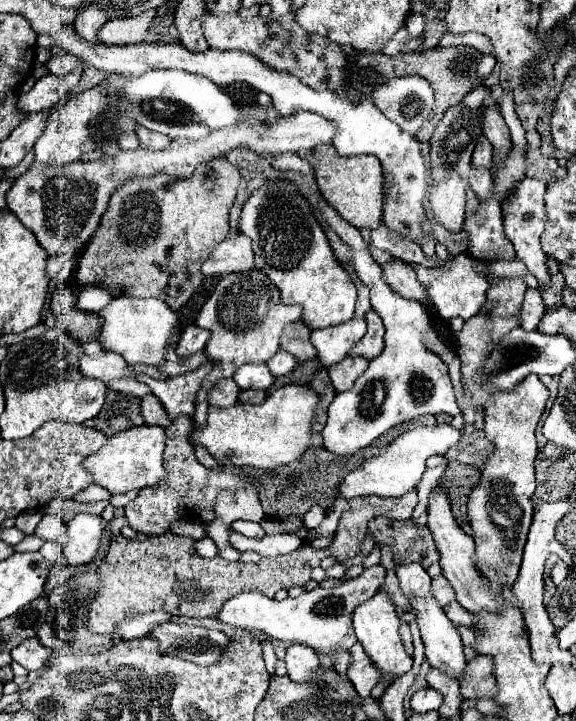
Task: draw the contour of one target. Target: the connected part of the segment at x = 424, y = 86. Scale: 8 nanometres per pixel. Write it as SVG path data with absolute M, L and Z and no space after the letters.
M394 77L374 91L374 105L402 131L416 135L432 113L434 91L422 77Z

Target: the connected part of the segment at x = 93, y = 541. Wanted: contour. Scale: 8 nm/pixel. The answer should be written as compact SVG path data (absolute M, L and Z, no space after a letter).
M78 513L68 523L68 545L66 545L66 561L68 565L86 565L90 563L102 543L104 521L100 515Z

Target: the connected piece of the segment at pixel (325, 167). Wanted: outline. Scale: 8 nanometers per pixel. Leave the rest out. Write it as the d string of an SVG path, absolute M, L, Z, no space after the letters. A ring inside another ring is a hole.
M316 145L316 149L300 153L316 175L316 183L324 199L336 213L356 229L376 229L382 223L382 165L374 155L342 157L334 145Z

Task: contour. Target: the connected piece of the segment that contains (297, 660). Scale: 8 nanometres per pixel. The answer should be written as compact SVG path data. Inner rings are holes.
M290 645L286 651L286 667L288 677L296 683L306 683L312 679L312 675L320 669L320 661L314 649L308 649L304 645Z

